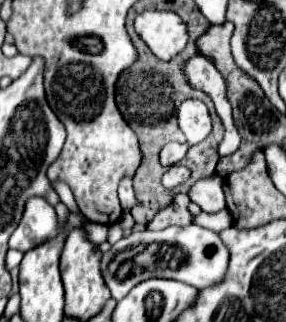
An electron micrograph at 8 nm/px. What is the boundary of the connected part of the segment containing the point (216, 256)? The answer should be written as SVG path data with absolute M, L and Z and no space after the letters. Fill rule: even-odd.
M189 224L189 226L171 226L159 232L143 230L131 232L111 246L109 252L101 254L101 274L107 288L111 290L113 300L121 300L133 286L149 278L171 278L195 288L207 288L223 280L227 272L229 252L223 246L217 232ZM115 258L119 258L115 262Z

